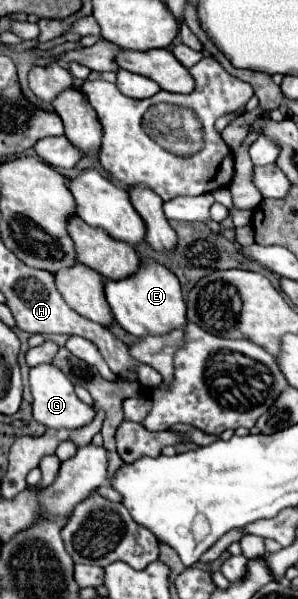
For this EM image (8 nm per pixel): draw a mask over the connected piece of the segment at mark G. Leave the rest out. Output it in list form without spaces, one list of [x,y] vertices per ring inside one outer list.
[[[53,364],[33,366],[29,372],[29,384],[31,384],[31,394],[33,394],[33,416],[43,426],[47,426],[47,428],[81,428],[93,420],[95,410],[77,398],[69,378]]]

